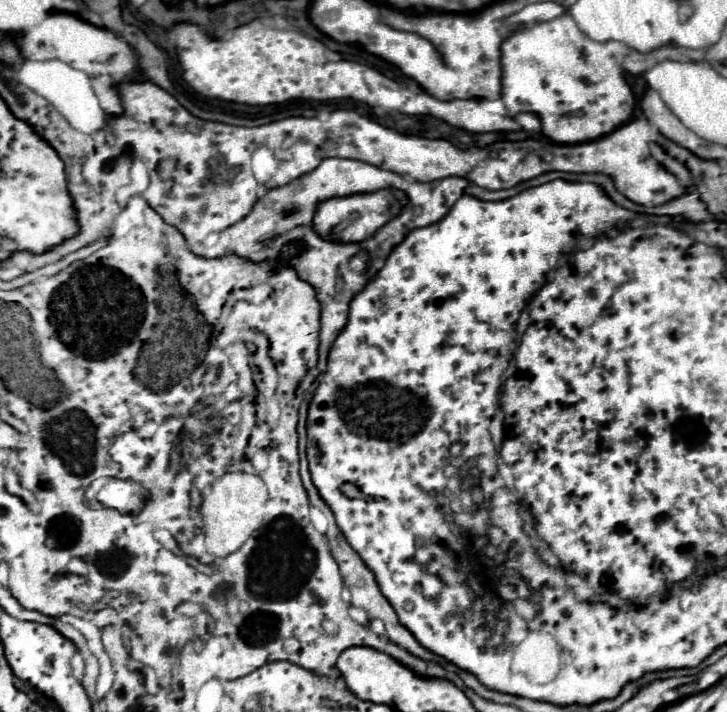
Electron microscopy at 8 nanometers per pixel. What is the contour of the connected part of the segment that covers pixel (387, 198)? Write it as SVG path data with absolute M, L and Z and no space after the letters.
M382 188L370 194L352 194L346 198L332 198L318 206L314 214L314 228L320 236L326 238L336 238L340 242L362 242L368 236L372 236L378 228L382 228L386 222L396 218L406 204L406 192L396 188Z

